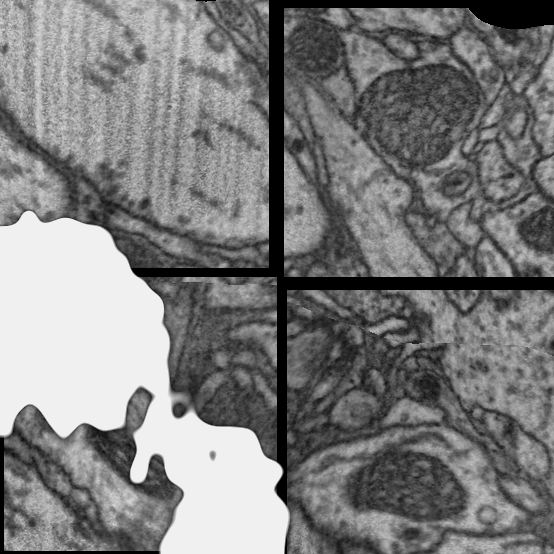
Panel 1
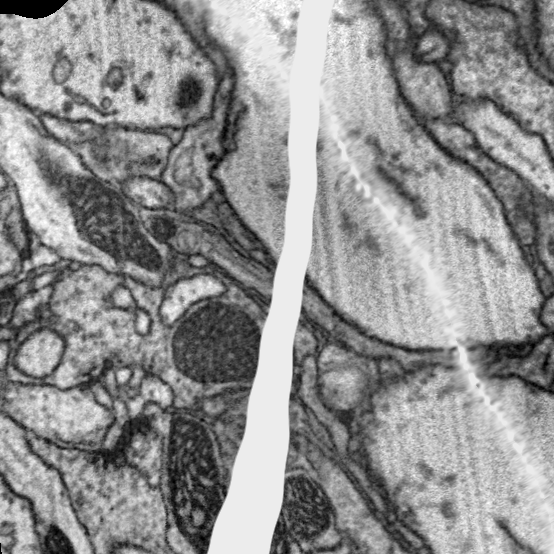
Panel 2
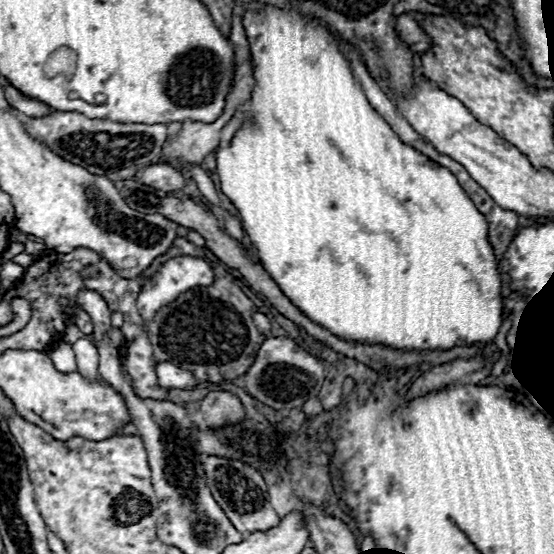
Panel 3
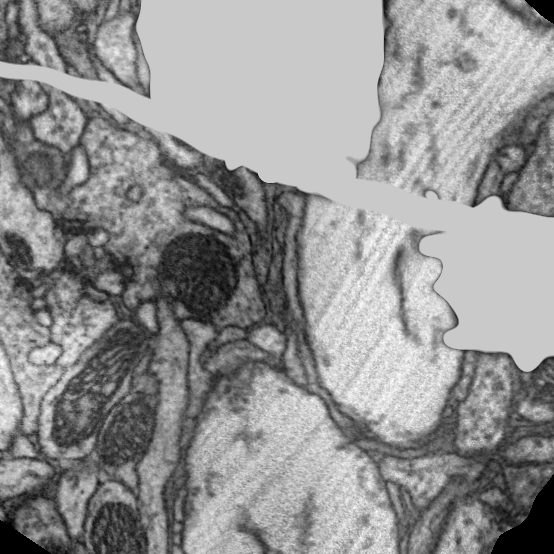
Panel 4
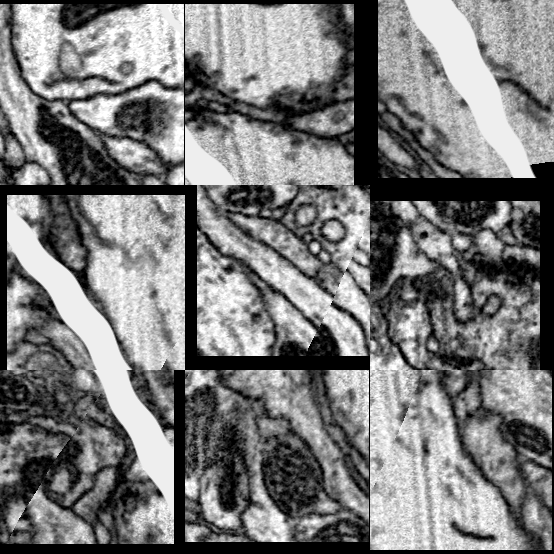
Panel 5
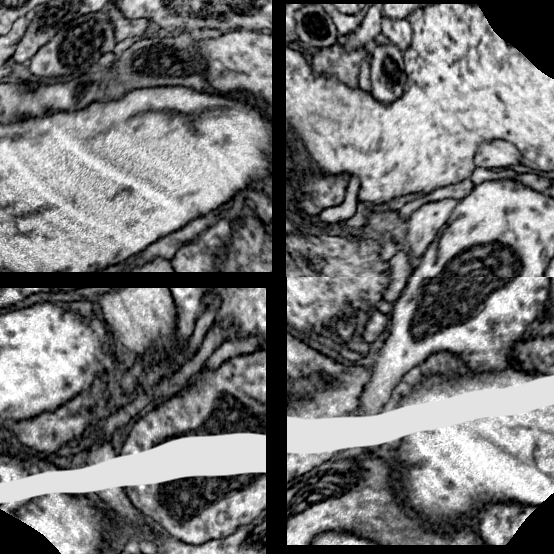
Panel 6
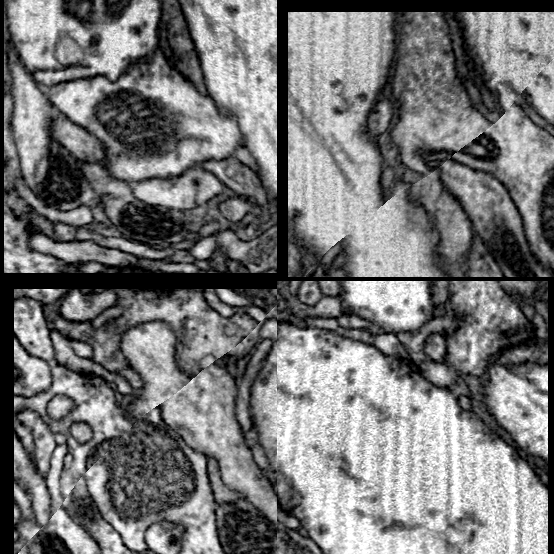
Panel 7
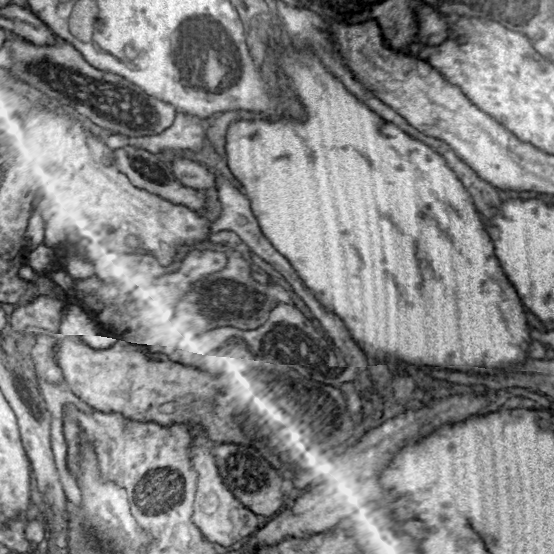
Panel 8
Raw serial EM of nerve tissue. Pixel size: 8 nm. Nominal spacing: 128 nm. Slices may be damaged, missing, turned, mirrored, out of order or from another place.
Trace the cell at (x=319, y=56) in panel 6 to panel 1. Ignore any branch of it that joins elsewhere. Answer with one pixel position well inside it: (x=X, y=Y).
(x=442, y=246)

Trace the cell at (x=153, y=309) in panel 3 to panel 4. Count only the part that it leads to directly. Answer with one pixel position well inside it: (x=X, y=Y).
(x=209, y=217)

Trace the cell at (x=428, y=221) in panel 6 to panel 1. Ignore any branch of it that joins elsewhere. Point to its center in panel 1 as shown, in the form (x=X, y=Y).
(x=406, y=410)

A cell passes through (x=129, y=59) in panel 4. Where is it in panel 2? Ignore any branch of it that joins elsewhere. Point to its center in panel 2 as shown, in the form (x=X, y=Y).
(x=22, y=235)

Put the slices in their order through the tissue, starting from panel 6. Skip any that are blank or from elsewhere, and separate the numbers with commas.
6, 1, 7, 5, 4, 2, 3, 8

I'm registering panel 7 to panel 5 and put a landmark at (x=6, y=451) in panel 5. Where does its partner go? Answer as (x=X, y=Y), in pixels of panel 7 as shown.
(x=172, y=299)

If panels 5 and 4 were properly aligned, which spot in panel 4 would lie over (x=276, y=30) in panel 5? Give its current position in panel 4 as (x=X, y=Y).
(x=395, y=361)

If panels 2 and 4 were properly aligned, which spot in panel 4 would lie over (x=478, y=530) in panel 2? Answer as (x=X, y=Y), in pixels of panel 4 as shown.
(x=243, y=542)

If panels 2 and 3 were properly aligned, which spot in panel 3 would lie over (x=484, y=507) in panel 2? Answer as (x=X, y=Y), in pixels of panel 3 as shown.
(x=420, y=497)

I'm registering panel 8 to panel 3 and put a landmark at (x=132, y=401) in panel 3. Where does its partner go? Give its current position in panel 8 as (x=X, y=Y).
(x=171, y=377)

